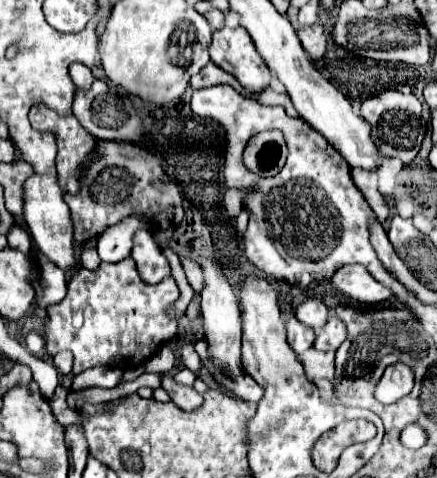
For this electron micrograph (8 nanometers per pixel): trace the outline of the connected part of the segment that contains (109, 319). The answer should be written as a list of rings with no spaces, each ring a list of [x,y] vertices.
[[[133,258],[117,264],[101,262],[97,270],[75,268],[67,282],[67,296],[47,308],[43,322],[45,350],[49,356],[71,350],[75,356],[73,374],[95,366],[133,370],[177,336],[177,320],[167,314],[177,298],[179,288],[171,276],[153,286],[145,284],[135,270]]]

